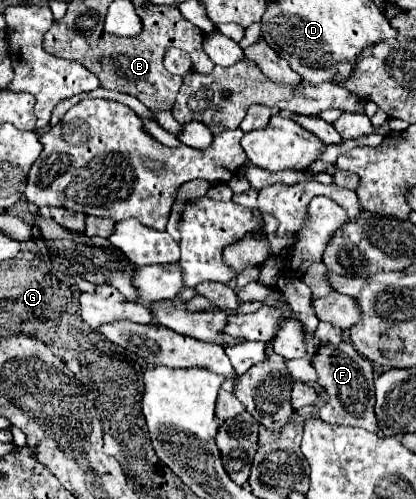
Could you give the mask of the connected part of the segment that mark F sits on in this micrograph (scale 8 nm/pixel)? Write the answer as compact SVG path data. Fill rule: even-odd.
M321 341L317 347L317 353L311 359L311 365L315 367L319 379L317 383L327 391L329 399L327 403L319 409L319 417L327 423L341 423L341 425L351 425L351 427L363 427L373 433L379 431L377 415L375 415L375 395L373 395L373 365L361 357L361 355L351 355L349 351L339 351L339 349L353 349L351 343L341 341L339 345L331 345L327 341Z

